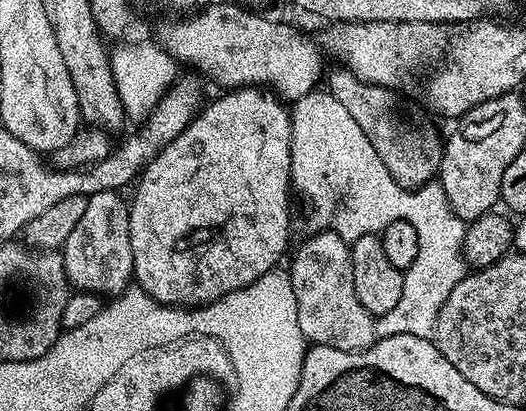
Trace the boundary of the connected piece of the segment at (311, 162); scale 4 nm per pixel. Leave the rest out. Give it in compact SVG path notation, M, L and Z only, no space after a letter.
M316 89L292 102L291 177L290 184L303 195L305 209L341 209L345 221L369 221L377 225L379 235L390 223L407 222L418 232L418 257L411 267L404 270L402 298L385 316L375 319L377 337L415 335L432 338L436 334L438 315L444 303L469 271L468 261L462 251L466 222L455 215L440 182L432 181L416 189L405 189L393 179L383 165L377 151L360 129L350 112L327 89Z

